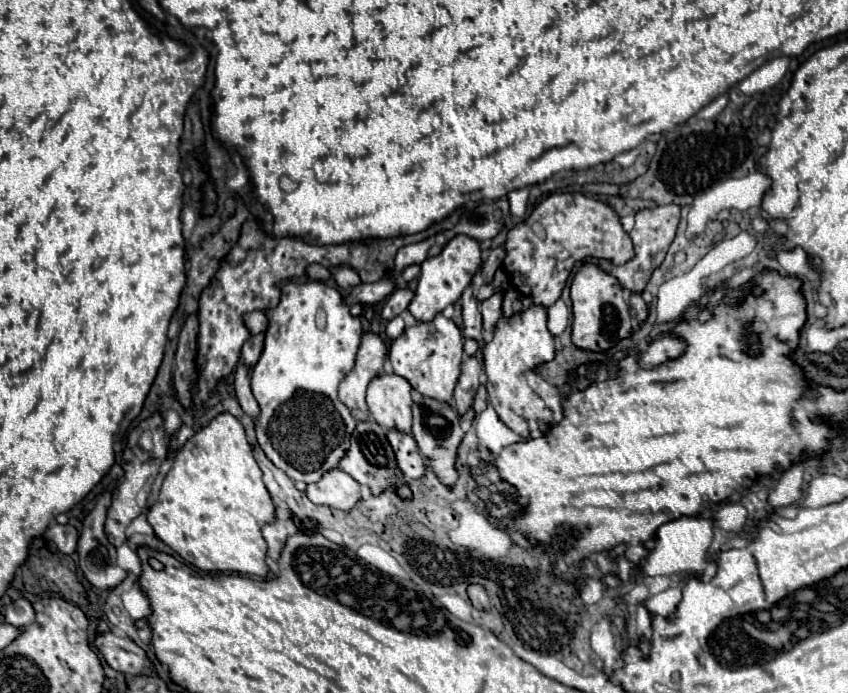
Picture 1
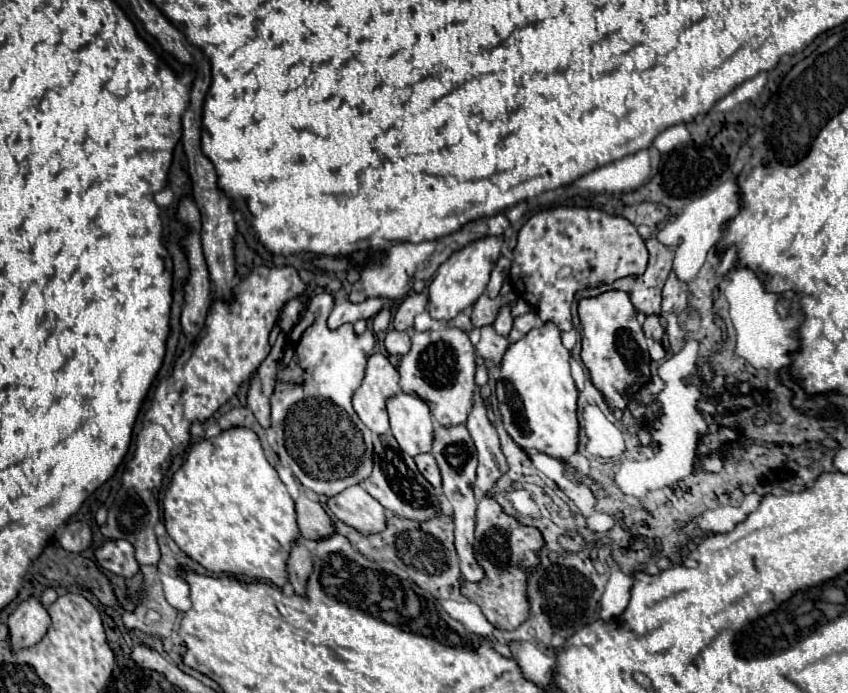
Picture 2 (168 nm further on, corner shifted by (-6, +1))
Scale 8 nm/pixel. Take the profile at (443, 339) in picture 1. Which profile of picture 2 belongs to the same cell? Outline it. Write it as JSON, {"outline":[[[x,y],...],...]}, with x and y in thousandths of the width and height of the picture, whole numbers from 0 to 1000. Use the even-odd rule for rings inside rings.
{"outline":[[[522,473],[506,479],[489,479],[485,505],[471,519],[473,563],[494,571],[520,615],[541,615],[551,609],[558,586],[560,554],[560,502],[553,485],[541,473]]]}

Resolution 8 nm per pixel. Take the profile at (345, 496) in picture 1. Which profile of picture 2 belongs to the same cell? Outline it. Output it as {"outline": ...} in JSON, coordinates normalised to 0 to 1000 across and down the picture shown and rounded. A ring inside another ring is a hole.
{"outline":[[[414,701],[395,719],[388,719],[386,730],[397,750],[419,762],[423,771],[447,771],[456,759],[454,733],[428,707],[428,701]]]}

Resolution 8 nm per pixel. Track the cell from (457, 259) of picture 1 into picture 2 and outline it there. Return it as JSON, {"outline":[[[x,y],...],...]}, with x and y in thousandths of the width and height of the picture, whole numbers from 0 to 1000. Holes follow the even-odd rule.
{"outline":[[[567,343],[548,358],[539,361],[527,378],[522,378],[513,395],[513,401],[506,410],[506,453],[513,462],[534,462],[541,450],[546,450],[551,442],[558,442],[563,430],[572,421],[577,395],[591,367],[593,343]]]}

